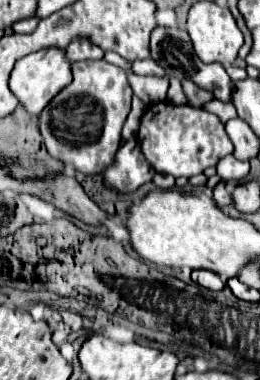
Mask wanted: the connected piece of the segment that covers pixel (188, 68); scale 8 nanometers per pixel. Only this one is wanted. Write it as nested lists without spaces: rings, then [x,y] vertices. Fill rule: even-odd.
[[[155,26],[151,34],[151,44],[149,44],[151,60],[155,60],[163,70],[169,72],[169,76],[175,76],[179,80],[193,80],[199,88],[213,92],[215,98],[219,100],[229,100],[231,98],[231,78],[227,76],[225,68],[217,62],[205,64],[201,58],[197,58],[193,44],[189,42],[189,34],[181,26]]]

